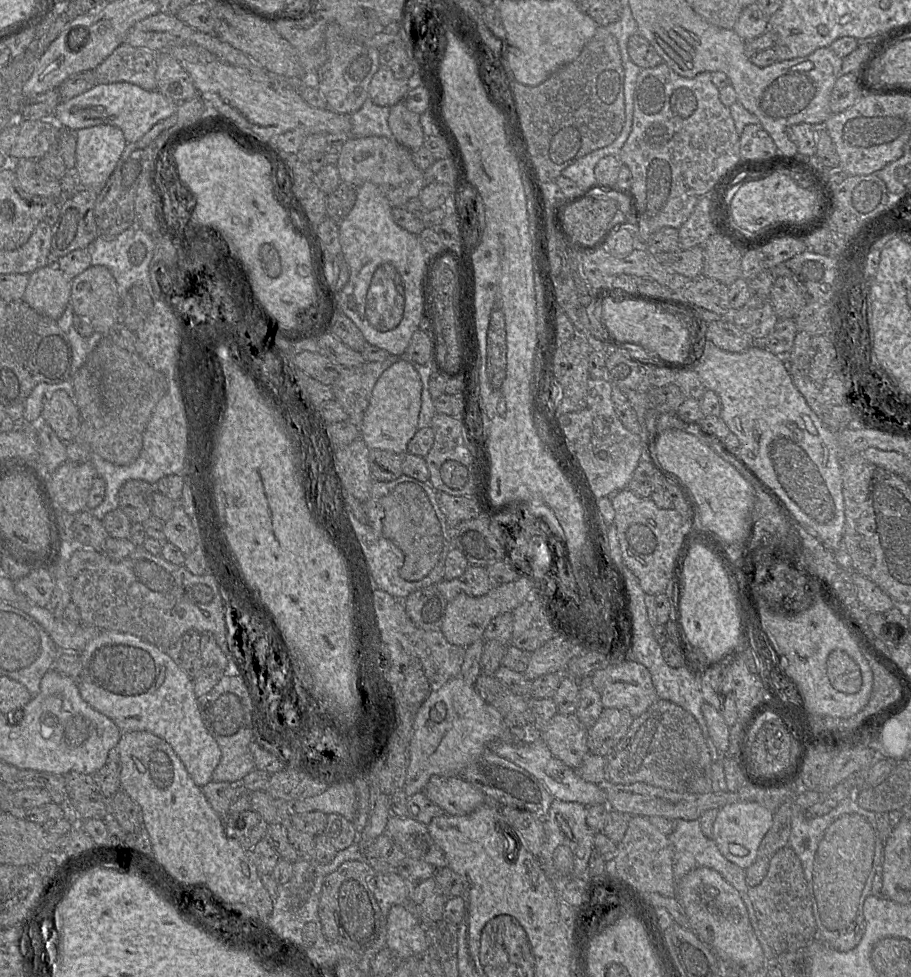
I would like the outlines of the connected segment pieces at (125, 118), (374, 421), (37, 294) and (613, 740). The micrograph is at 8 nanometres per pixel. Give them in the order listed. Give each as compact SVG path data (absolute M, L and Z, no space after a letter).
M126 82L96 84L90 90L61 101L54 112L53 120L70 131L100 124L113 125L120 128L127 143L139 140L157 122L168 118L176 111L177 104L168 100L157 89L147 91L139 86Z
M404 360L386 369L376 381L369 405L360 424L360 437L369 449L407 453L407 445L418 430L422 404L422 382L417 370Z
M39 268L29 275L23 300L36 312L57 321L70 303L71 280L59 268Z
M604 708L596 723L588 729L589 753L605 757L627 734L633 720L627 710Z

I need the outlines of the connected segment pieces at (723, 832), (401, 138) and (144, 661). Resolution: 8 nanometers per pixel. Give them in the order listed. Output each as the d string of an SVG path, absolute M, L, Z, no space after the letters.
M735 802L717 811L713 838L720 853L731 863L746 870L757 858L759 846L773 823L774 813L757 802Z
M403 100L390 107L388 126L399 145L410 151L423 146L425 135L420 115L408 110Z
M102 630L80 652L82 662L79 692L93 709L108 717L121 732L146 731L165 740L182 761L198 787L212 780L221 751L201 719L193 680L169 652L130 633Z

